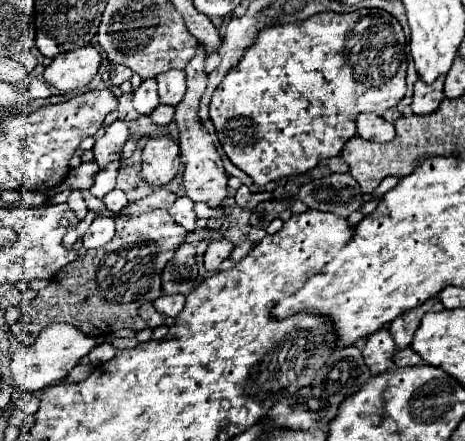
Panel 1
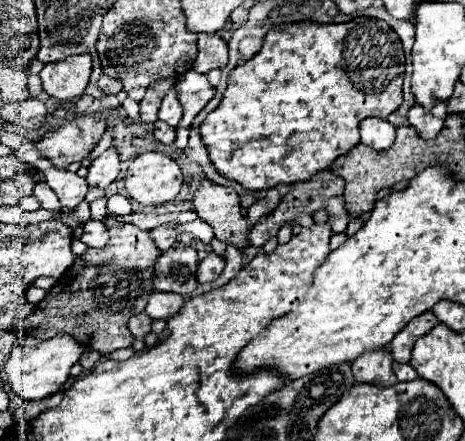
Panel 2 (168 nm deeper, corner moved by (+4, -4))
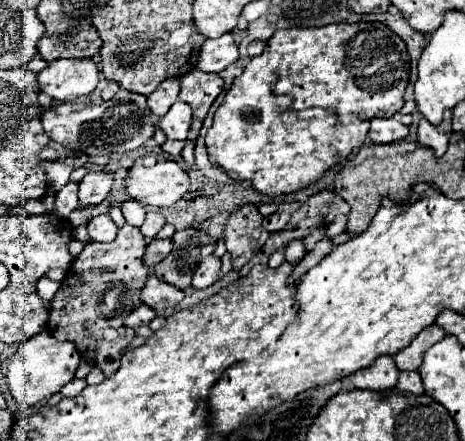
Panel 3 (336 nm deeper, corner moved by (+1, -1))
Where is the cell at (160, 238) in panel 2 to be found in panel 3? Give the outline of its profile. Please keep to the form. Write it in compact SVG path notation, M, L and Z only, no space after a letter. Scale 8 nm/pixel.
M153 238L147 246L145 252L145 264L147 266L155 266L157 262L161 262L173 248L173 240L171 238Z

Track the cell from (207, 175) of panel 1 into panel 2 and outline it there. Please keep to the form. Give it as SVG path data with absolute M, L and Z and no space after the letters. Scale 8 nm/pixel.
M204 179L200 189L194 193L192 205L198 217L212 225L212 229L216 231L216 239L238 249L250 245L250 227L246 217L242 215L240 195L234 189L214 185L212 181Z

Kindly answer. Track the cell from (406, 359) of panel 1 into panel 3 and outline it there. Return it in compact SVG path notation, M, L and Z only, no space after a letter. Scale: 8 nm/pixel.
M399 372L397 388L405 390L405 392L413 392L413 394L423 394L421 376L417 372Z

